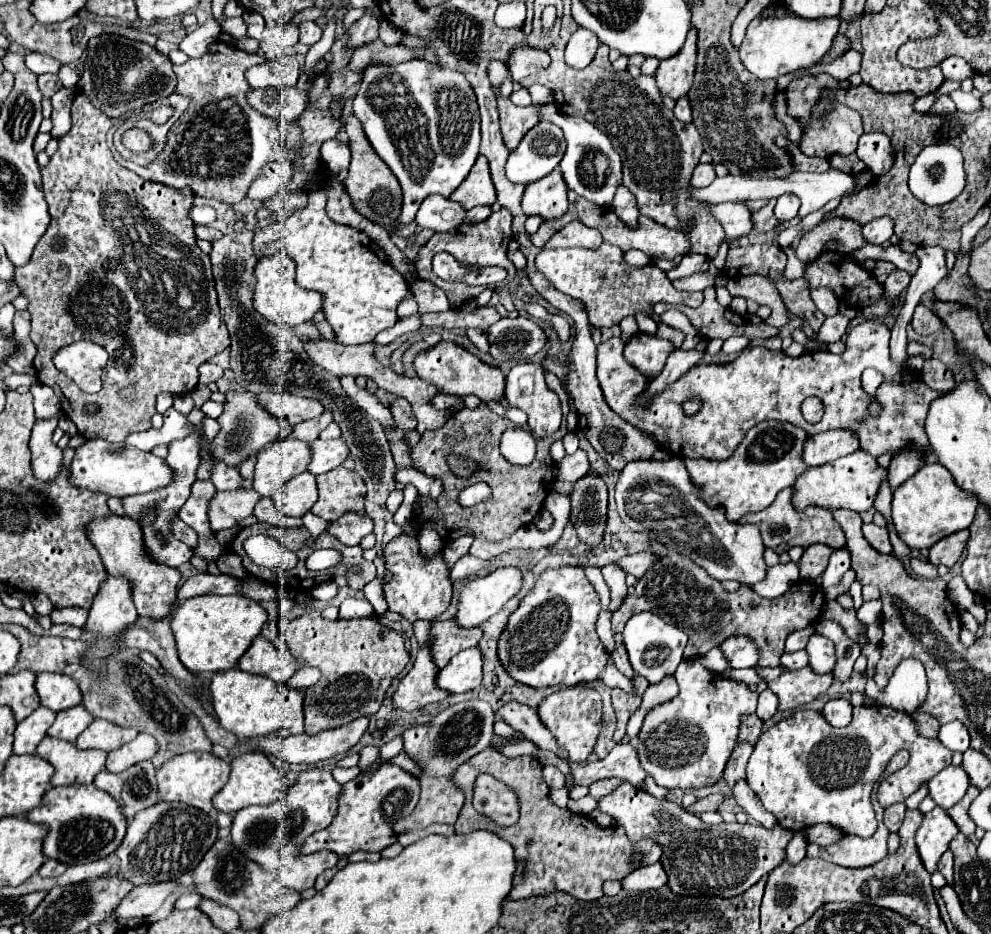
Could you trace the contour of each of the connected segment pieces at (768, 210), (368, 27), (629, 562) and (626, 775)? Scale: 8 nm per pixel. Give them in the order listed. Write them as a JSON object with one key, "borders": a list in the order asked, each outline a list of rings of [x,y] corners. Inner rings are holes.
{"borders":[[[[770,199],[765,208],[757,210],[757,212],[753,214],[753,224],[755,224],[755,230],[769,232],[769,230],[773,230],[773,226],[777,226],[777,224],[779,224],[779,220],[777,220],[773,214],[773,210],[774,199]]],[[[367,10],[349,30],[349,46],[363,46],[367,42],[373,42],[377,38],[377,28],[379,28],[379,20],[377,14],[373,14],[371,10]]],[[[639,552],[633,556],[625,556],[617,562],[617,566],[625,572],[625,574],[633,574],[635,578],[641,578],[645,574],[645,570],[651,566],[651,562],[655,560],[655,554],[651,552]]],[[[617,744],[601,762],[587,762],[585,766],[571,768],[571,778],[575,786],[583,786],[583,776],[589,782],[597,782],[603,778],[623,778],[639,786],[647,774],[639,766],[635,748],[631,744]]]]}

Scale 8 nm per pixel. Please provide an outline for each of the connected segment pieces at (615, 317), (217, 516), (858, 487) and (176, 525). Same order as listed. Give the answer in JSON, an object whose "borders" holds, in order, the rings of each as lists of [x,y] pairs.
{"borders":[[[[601,244],[595,250],[585,248],[557,248],[541,250],[537,266],[563,294],[579,300],[587,312],[589,324],[595,328],[617,326],[623,318],[643,312],[653,314],[653,304],[685,304],[697,308],[703,302],[703,292],[679,292],[673,288],[671,280],[657,266],[629,266],[623,260],[619,246]]],[[[231,490],[231,492],[217,492],[209,500],[209,522],[215,532],[235,526],[235,522],[253,514],[255,504],[259,502],[259,494],[255,490]]],[[[857,450],[855,454],[843,456],[835,462],[807,468],[793,484],[793,506],[797,512],[803,512],[807,506],[819,506],[827,510],[847,508],[853,512],[865,512],[873,506],[875,494],[885,476],[887,470],[879,468],[871,454],[863,454],[863,450]]],[[[175,518],[173,520],[173,530],[171,530],[171,534],[175,534],[175,538],[177,540],[181,540],[181,542],[185,542],[187,546],[197,546],[197,536],[195,536],[195,530],[193,528],[189,528],[181,518]]]]}

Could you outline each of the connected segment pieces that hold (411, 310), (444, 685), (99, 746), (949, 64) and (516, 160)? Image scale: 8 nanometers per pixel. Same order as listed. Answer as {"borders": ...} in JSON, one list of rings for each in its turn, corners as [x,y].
{"borders":[[[[407,296],[401,300],[401,304],[397,306],[397,316],[399,318],[407,318],[407,316],[415,316],[417,314],[417,302],[413,296]]],[[[467,648],[455,654],[445,668],[437,672],[437,688],[449,694],[469,692],[479,686],[483,678],[483,660],[477,648]]],[[[93,720],[87,730],[83,730],[83,734],[75,740],[75,746],[79,750],[117,750],[121,748],[125,742],[131,742],[137,736],[137,730],[133,728],[119,728],[107,720]]],[[[945,58],[939,66],[941,66],[947,80],[959,80],[961,82],[965,78],[975,76],[975,70],[971,70],[971,66],[963,58]]],[[[539,122],[509,154],[505,164],[507,178],[517,184],[531,184],[541,180],[553,172],[553,168],[557,168],[563,154],[565,138],[561,128],[551,122]]]]}

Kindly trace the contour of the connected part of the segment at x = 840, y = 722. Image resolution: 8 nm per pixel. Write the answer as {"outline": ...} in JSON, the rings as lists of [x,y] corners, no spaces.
{"outline":[[[837,698],[837,700],[829,700],[823,708],[823,716],[831,726],[843,728],[849,726],[851,718],[853,718],[853,706],[849,700],[845,698]]]}

